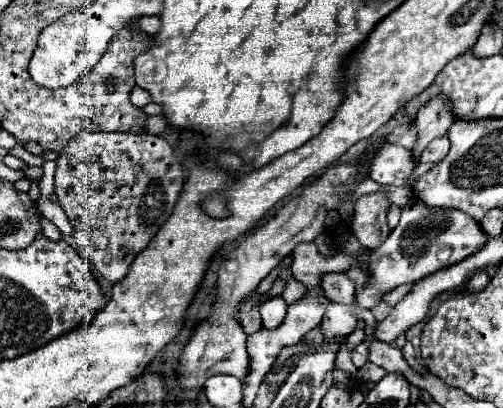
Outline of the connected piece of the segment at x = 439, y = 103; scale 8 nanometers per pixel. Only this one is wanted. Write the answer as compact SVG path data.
M434 97L416 113L416 127L418 127L418 141L412 149L414 157L420 159L422 149L436 137L446 135L450 121L450 105L446 105L446 97Z

